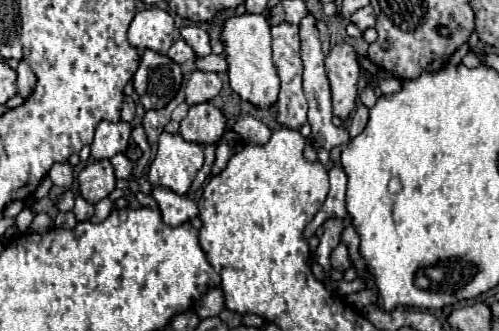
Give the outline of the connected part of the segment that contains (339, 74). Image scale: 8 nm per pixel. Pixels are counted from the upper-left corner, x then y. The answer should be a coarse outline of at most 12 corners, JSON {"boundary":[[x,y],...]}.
{"boundary":[[350,44],[326,56],[334,114],[346,122],[356,108],[360,66]]}

